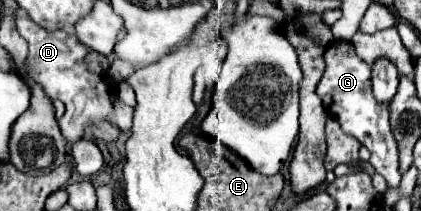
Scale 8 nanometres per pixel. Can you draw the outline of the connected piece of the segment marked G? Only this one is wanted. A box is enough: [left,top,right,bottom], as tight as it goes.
[316,42,402,190]

